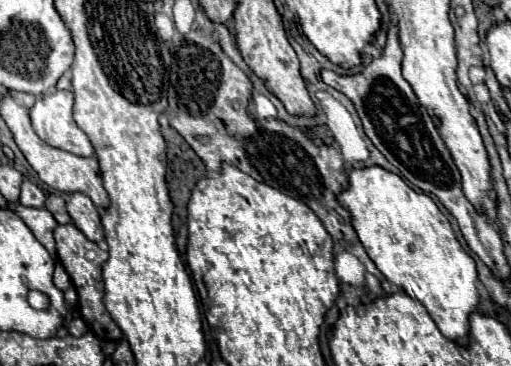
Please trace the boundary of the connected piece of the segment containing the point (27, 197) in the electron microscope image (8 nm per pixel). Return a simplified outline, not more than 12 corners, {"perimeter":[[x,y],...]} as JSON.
{"perimeter":[[25,179],[19,203],[43,207],[45,195],[35,183]]}

